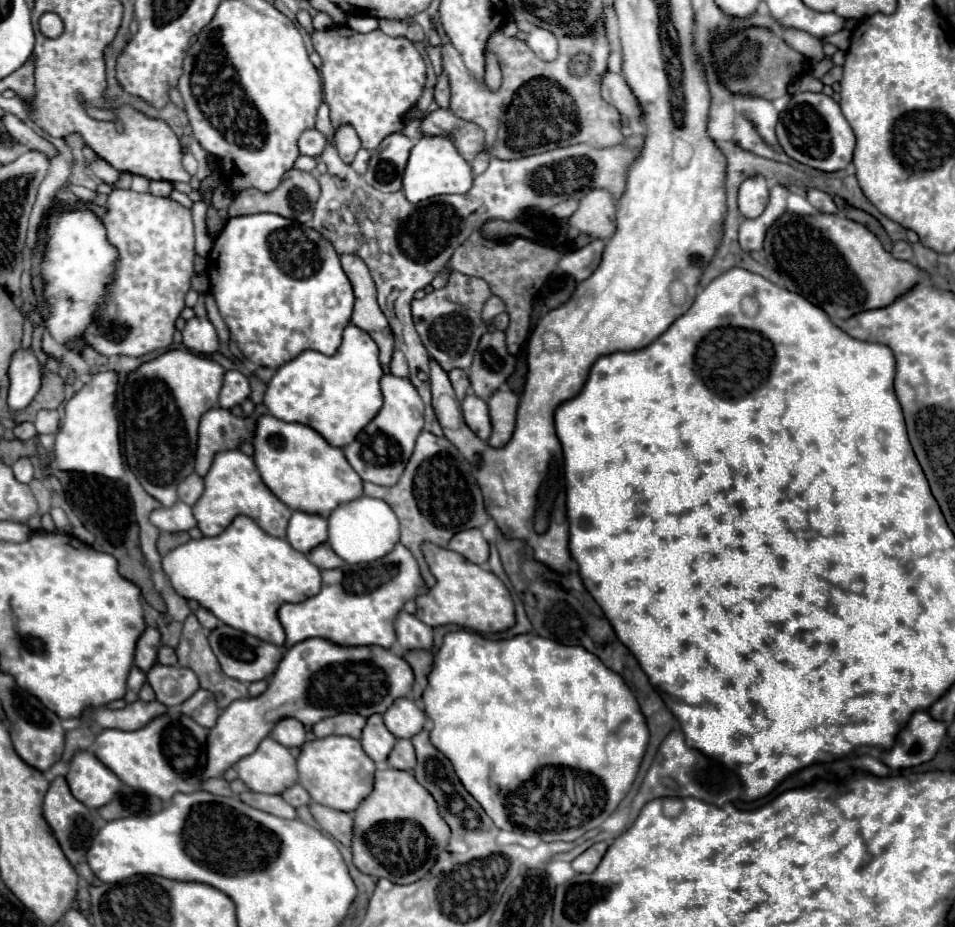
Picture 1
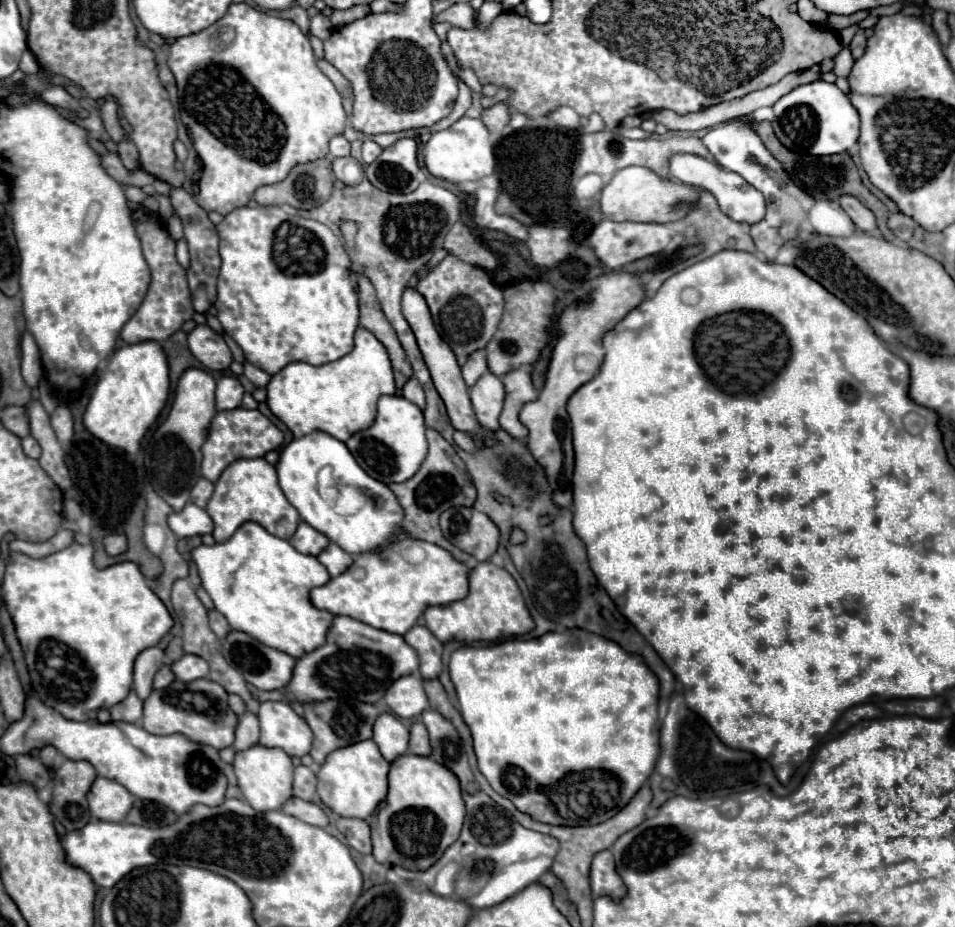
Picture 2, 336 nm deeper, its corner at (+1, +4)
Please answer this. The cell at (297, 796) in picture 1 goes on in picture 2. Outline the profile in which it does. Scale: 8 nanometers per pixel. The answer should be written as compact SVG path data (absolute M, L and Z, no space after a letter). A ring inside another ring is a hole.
M297 766L295 780L293 780L293 796L301 798L301 800L313 800L315 786L317 786L317 776L315 776L313 768Z

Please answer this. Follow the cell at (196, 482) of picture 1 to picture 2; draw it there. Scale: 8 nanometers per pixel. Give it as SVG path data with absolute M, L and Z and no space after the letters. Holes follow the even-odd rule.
M201 478L201 480L193 486L193 490L191 490L191 502L197 504L197 506L201 506L201 508L205 508L207 502L209 502L209 498L211 498L211 494L213 494L213 490L215 490L213 482Z

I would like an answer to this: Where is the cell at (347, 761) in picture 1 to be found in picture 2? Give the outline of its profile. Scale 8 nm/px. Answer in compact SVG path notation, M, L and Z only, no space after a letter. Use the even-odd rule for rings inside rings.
M363 740L353 746L345 746L329 754L325 764L317 772L317 794L325 806L345 818L369 818L379 802L385 800L387 794L387 774L389 762L377 750L373 740Z

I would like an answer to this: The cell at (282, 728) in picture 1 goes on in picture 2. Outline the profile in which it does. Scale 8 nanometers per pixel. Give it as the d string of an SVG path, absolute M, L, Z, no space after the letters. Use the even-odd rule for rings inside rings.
M263 702L259 708L261 738L259 744L265 748L281 748L289 756L309 754L313 744L313 732L309 724L295 714L287 702Z

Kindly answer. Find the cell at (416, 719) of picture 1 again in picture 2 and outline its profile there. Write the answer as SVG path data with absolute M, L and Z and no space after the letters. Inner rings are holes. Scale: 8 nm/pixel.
M413 674L401 676L397 682L393 682L393 686L389 686L385 692L385 702L399 718L415 718L429 708L423 680L415 678Z

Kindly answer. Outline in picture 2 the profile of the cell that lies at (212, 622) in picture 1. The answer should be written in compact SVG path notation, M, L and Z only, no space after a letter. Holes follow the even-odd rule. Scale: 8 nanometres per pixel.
M211 610L211 612L209 612L209 624L211 624L211 630L213 630L219 638L225 638L225 634L229 634L229 630L231 630L227 618L225 618L223 614L219 614L217 610Z

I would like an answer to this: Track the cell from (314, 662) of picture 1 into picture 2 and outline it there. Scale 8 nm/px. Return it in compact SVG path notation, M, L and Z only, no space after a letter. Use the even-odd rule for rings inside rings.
M337 616L327 634L327 642L297 660L293 678L287 684L287 692L299 702L355 698L375 704L393 680L413 674L417 668L417 652L403 640L403 636L377 630L349 616Z

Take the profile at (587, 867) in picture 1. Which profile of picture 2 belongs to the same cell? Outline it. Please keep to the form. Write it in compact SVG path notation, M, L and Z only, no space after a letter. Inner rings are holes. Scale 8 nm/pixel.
M609 850L599 852L591 864L591 888L595 896L607 896L613 902L621 902L627 894L627 886L617 874L613 854Z

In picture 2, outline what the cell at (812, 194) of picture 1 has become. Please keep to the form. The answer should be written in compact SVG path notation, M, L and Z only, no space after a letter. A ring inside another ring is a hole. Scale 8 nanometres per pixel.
M841 196L839 198L839 204L841 208L849 214L849 218L855 222L855 226L859 230L865 230L865 232L873 232L877 228L877 222L875 222L875 214L863 206L857 198L853 196Z

